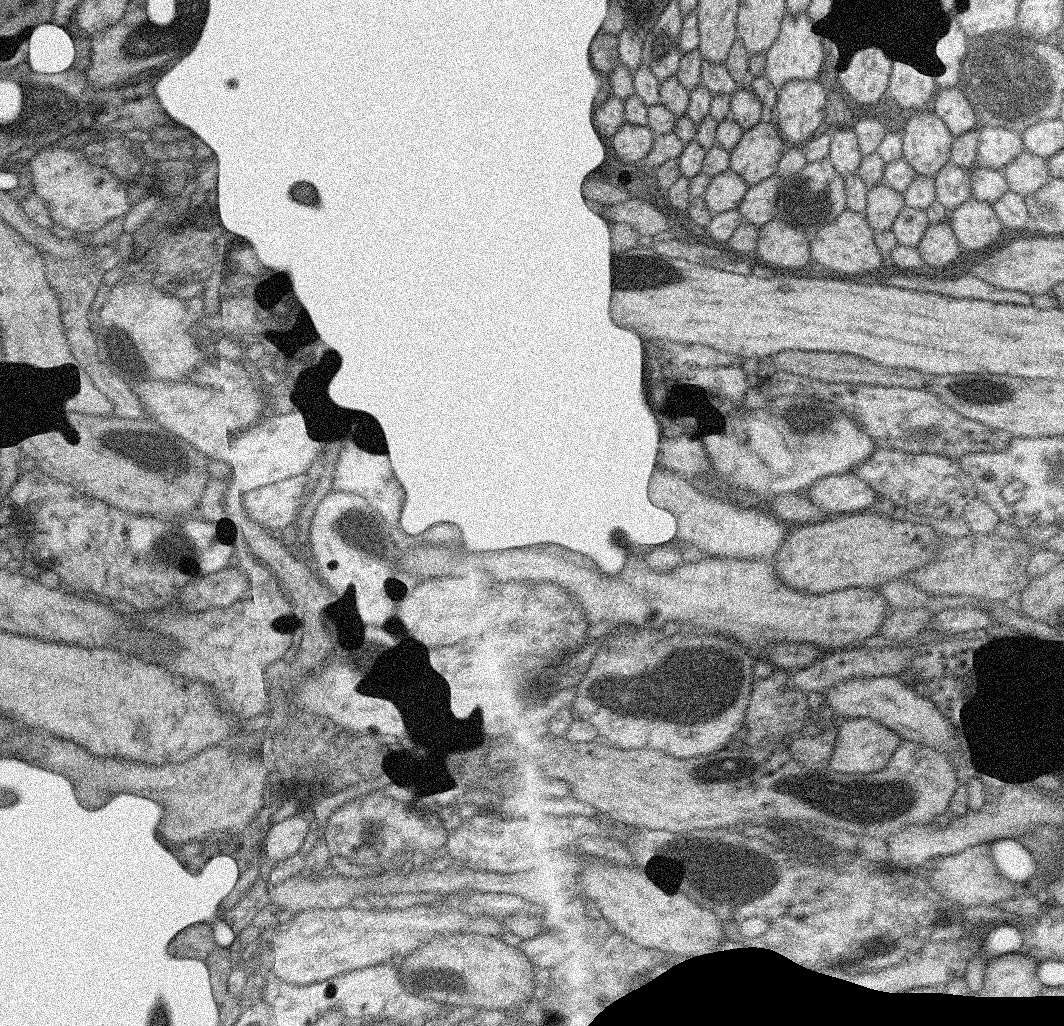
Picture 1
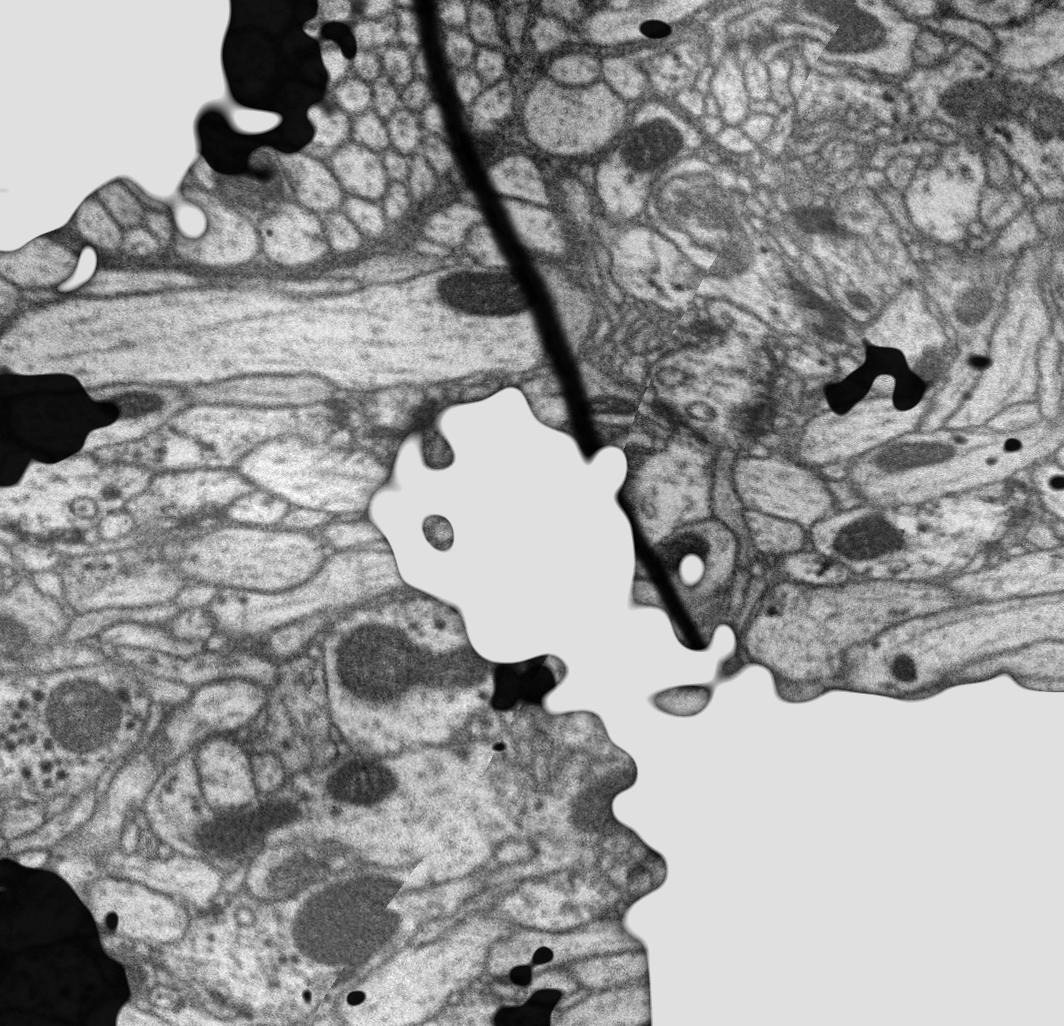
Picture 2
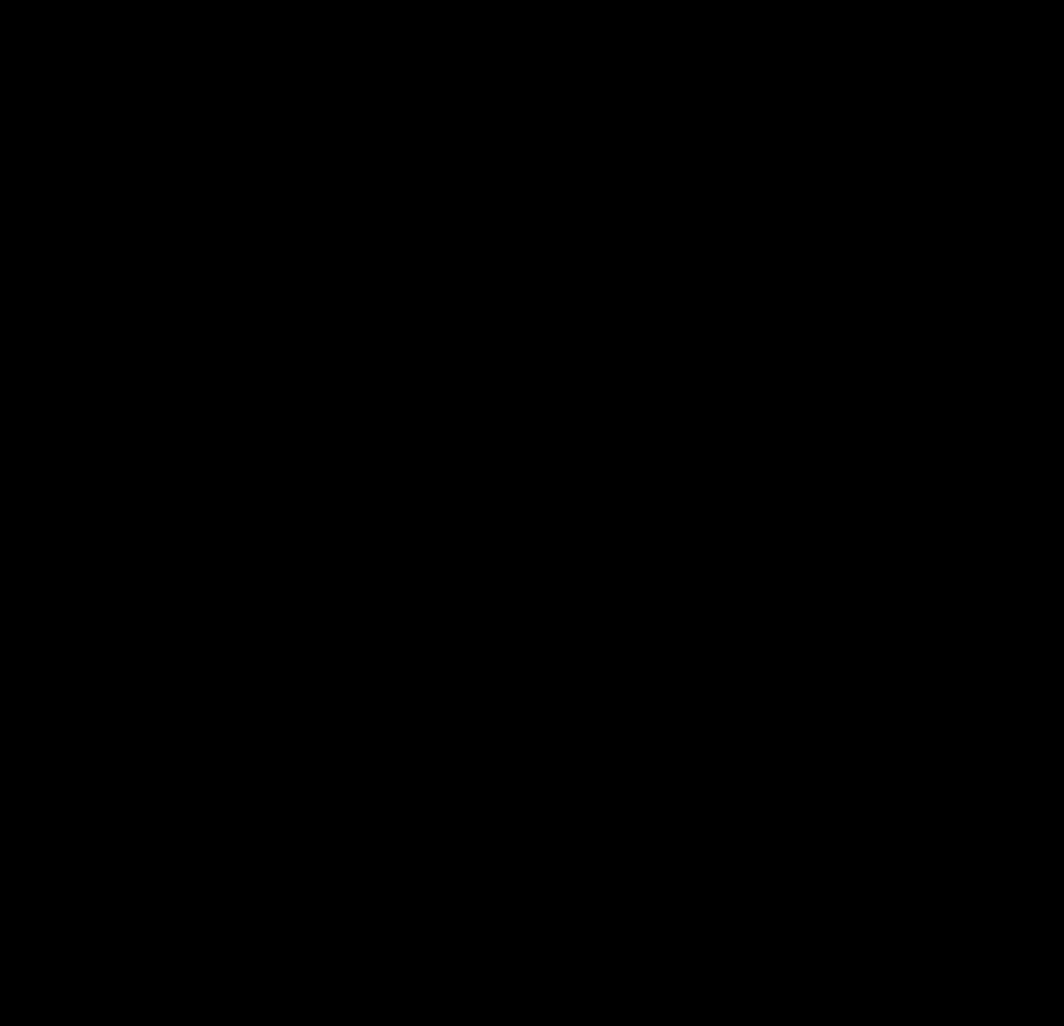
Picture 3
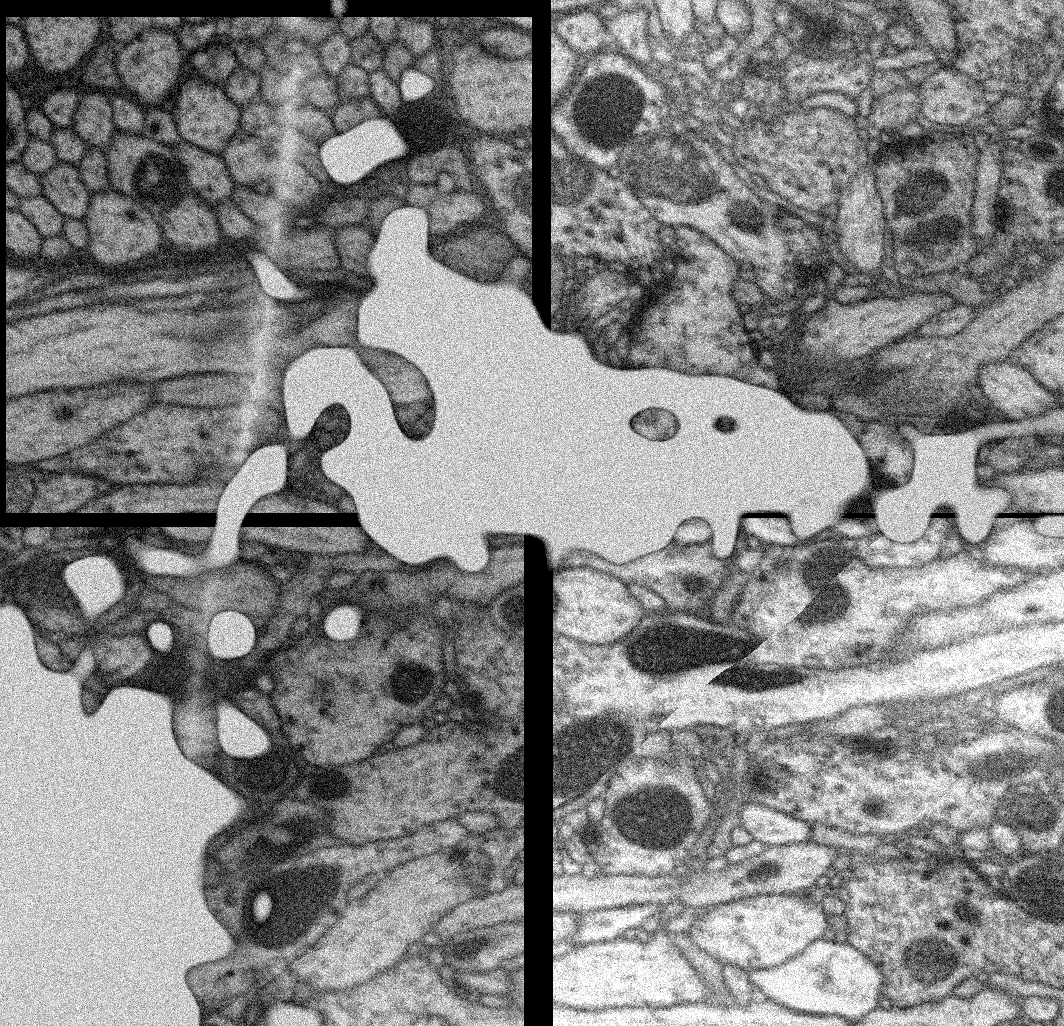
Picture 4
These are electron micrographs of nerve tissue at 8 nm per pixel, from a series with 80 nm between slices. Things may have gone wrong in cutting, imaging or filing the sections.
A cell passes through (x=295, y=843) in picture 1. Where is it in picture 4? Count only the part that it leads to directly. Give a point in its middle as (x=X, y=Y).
(x=769, y=826)

